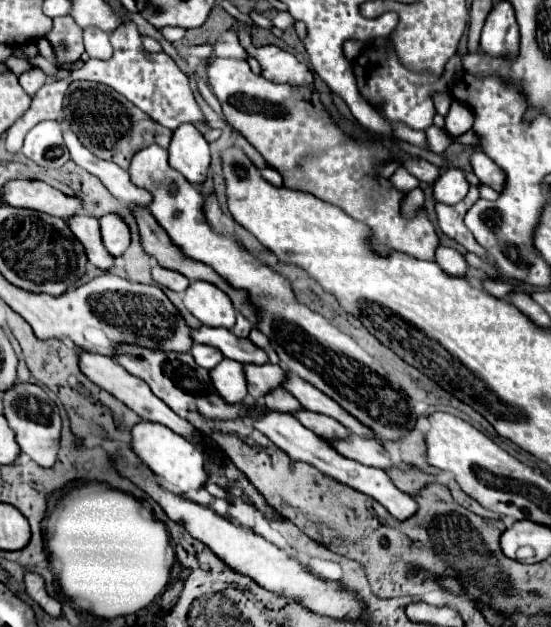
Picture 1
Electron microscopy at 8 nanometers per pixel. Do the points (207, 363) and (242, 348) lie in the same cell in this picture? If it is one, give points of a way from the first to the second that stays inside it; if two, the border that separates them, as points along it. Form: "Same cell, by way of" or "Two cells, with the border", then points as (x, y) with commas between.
Two cells, with the border (195, 342), (203, 343), (207, 346), (217, 347), (220, 351), (222, 351), (225, 358)

